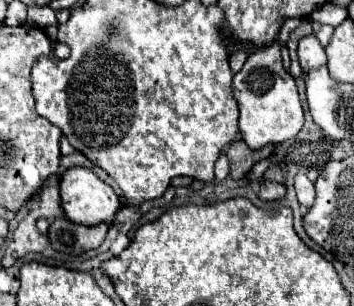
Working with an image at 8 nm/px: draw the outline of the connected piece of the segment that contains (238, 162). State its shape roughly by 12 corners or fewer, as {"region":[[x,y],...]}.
{"region":[[246,142],[230,144],[230,176],[244,178],[258,160],[274,152],[274,144],[250,150]]}

